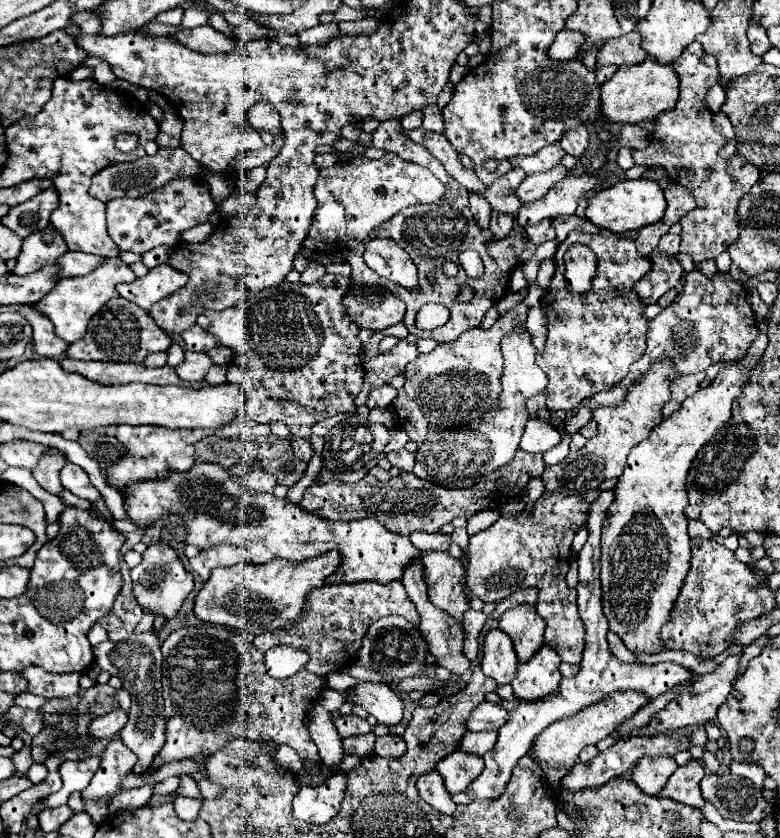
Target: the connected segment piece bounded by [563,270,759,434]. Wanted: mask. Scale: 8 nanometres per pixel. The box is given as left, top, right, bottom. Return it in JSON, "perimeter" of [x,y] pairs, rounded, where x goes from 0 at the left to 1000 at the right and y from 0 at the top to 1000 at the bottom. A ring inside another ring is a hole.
{"perimeter":[[[888,322],[878,329],[876,348],[868,351],[860,365],[855,365],[847,375],[842,375],[832,384],[829,396],[829,418],[827,422],[809,434],[809,442],[801,453],[796,453],[791,461],[768,468],[758,477],[750,477],[732,496],[724,499],[722,516],[737,518],[742,511],[747,511],[758,501],[758,489],[771,482],[794,482],[804,468],[804,463],[827,444],[832,437],[837,437],[845,430],[858,427],[868,444],[873,446],[891,446],[901,444],[914,434],[922,432],[937,432],[955,425],[958,415],[968,408],[973,394],[971,382],[963,368],[947,368],[945,360],[955,360],[958,348],[947,337],[942,337],[935,327],[914,327],[904,329],[896,322]]]}

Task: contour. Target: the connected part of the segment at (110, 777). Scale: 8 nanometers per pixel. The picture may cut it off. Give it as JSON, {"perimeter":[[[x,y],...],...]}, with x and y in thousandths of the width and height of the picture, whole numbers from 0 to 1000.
{"perimeter":[[[155,881],[140,883],[137,893],[129,900],[129,914],[122,921],[117,936],[104,945],[106,952],[135,952],[135,950],[150,950],[155,931],[171,919],[173,900],[160,893]]]}

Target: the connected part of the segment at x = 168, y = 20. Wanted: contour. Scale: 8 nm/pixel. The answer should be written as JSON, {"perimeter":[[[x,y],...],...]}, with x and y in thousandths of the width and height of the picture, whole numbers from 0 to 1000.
{"perimeter":[[[222,10],[217,14],[206,14],[201,19],[201,26],[206,29],[219,29],[219,31],[229,31],[235,24],[235,10]]]}

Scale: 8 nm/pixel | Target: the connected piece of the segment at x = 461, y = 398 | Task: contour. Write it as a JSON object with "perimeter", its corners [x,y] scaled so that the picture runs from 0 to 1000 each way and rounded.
{"perimeter":[[[663,363],[653,375],[640,377],[640,382],[627,394],[606,391],[594,396],[586,406],[563,411],[550,422],[537,422],[519,439],[519,458],[504,477],[504,489],[509,494],[512,508],[524,518],[529,527],[542,527],[550,516],[568,516],[583,511],[586,506],[604,504],[619,496],[637,477],[642,468],[642,442],[645,422],[640,415],[642,403],[655,396],[663,387],[676,382],[676,363]]]}

